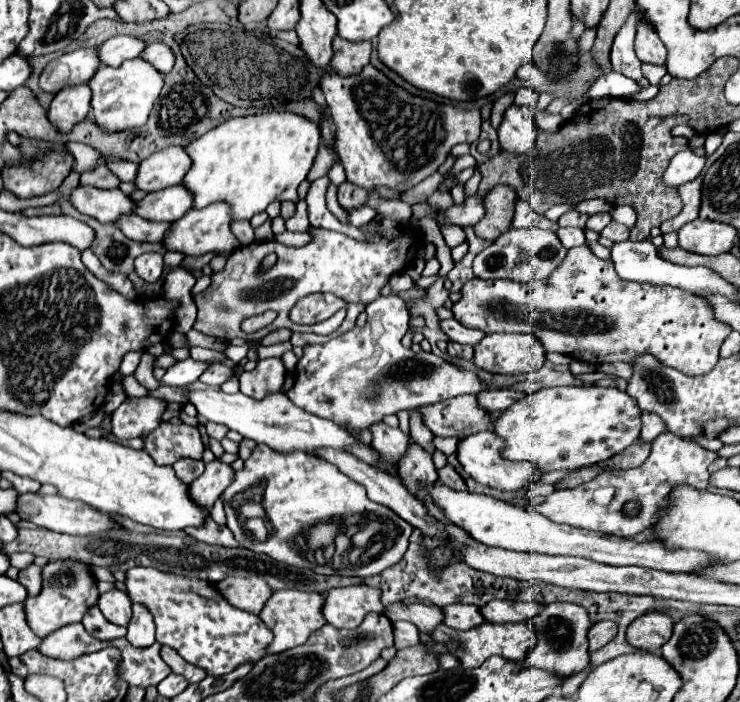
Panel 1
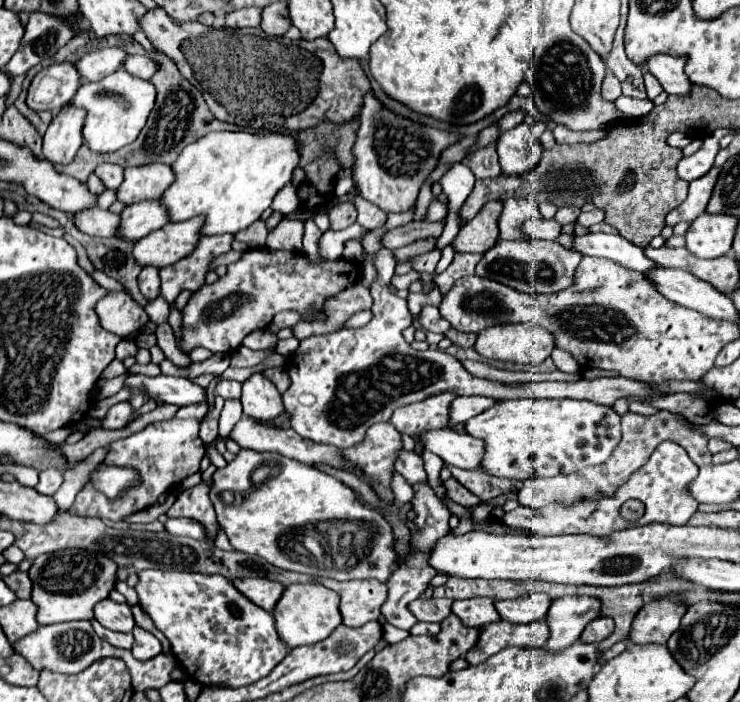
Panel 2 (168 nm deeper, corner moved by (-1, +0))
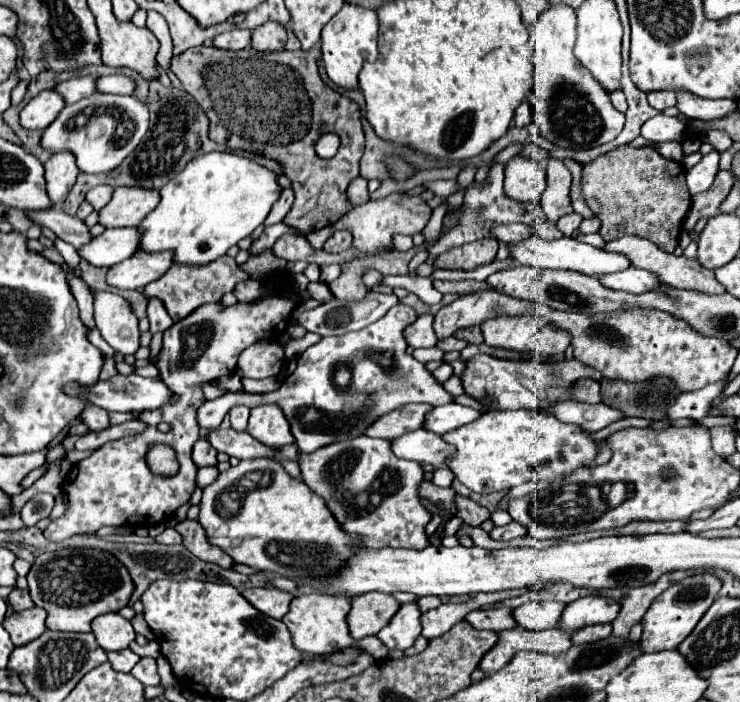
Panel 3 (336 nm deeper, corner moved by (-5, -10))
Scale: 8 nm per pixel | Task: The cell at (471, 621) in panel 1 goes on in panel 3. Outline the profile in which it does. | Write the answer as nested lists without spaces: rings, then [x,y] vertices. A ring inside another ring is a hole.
[[[504,606],[472,610],[466,614],[464,620],[470,622],[470,626],[476,630],[492,630],[492,632],[510,630],[516,626],[516,620],[512,618],[512,610],[504,608]]]

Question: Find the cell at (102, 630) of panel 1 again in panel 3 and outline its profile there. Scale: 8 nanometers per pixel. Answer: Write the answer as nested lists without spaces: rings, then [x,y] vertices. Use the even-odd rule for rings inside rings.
[[[124,648],[124,650],[118,650],[118,652],[108,652],[108,660],[110,660],[114,670],[130,672],[134,668],[134,664],[140,660],[140,656],[134,654],[130,648]]]

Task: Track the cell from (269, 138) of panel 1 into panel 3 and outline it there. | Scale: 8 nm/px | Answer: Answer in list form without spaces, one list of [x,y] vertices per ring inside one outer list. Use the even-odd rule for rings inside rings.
[[[208,152],[192,162],[176,174],[162,190],[160,190],[160,204],[142,220],[140,228],[144,232],[140,248],[146,252],[158,250],[174,250],[176,264],[206,264],[214,258],[220,258],[228,252],[228,248],[236,246],[242,238],[250,236],[254,228],[258,228],[268,212],[272,210],[274,202],[280,198],[280,184],[278,174],[268,170],[266,166],[254,162],[248,156],[240,156],[234,152]]]

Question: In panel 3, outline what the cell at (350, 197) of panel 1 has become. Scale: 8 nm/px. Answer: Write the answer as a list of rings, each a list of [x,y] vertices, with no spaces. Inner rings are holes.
[[[336,230],[324,244],[326,252],[342,252],[352,246],[352,234],[348,230]]]

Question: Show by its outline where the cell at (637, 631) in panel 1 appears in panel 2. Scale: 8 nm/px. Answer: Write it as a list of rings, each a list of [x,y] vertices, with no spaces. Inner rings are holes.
[[[658,598],[644,604],[634,618],[630,630],[632,644],[666,644],[668,638],[680,628],[680,620],[686,614],[686,604],[674,598]]]

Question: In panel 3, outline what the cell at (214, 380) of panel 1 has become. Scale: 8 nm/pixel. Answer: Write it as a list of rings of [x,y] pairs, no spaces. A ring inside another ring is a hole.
[[[240,404],[240,406],[234,406],[234,408],[230,408],[228,416],[230,416],[232,428],[234,428],[234,430],[246,430],[248,414],[250,414],[250,410],[248,410],[246,406],[242,406],[242,404]]]

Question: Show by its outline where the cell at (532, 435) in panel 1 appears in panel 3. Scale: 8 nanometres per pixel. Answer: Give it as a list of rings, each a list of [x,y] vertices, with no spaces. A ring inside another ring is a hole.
[[[520,408],[520,410],[488,410],[472,424],[466,424],[450,434],[444,434],[442,438],[446,442],[454,444],[458,450],[454,454],[454,458],[450,460],[448,468],[454,472],[454,476],[464,486],[468,486],[470,490],[480,492],[480,494],[510,490],[510,488],[514,488],[522,482],[528,482],[528,480],[540,482],[540,480],[556,480],[560,476],[568,476],[582,466],[594,466],[596,456],[600,452],[600,442],[594,440],[590,436],[590,432],[586,432],[578,424],[566,424],[550,414],[524,410],[524,408]]]

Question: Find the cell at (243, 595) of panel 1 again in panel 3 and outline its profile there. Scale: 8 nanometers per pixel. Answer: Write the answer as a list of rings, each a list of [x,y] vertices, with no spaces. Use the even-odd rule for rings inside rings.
[[[266,586],[266,588],[250,588],[250,590],[244,590],[242,596],[252,604],[256,606],[262,614],[266,616],[272,616],[276,620],[280,620],[286,612],[288,612],[288,606],[292,602],[292,594],[288,592],[282,592],[278,588],[272,588],[272,586]]]

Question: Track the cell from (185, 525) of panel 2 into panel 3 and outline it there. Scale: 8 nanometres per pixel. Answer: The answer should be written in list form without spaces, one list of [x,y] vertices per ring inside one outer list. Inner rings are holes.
[[[166,528],[160,536],[156,536],[156,542],[160,542],[160,544],[182,544],[182,536],[174,528]]]

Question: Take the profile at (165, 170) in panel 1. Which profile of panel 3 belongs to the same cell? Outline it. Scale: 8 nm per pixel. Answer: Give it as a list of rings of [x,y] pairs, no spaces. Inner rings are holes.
[[[122,186],[114,190],[112,200],[100,210],[100,224],[106,228],[138,226],[150,210],[160,202],[158,190],[148,190],[140,186]]]

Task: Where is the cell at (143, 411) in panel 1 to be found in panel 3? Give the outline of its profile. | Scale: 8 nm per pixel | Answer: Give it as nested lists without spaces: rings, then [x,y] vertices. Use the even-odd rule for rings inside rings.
[[[86,406],[86,410],[80,414],[84,424],[88,424],[88,428],[92,428],[94,432],[100,432],[100,430],[106,430],[110,428],[110,416],[106,410],[102,408],[96,408],[96,406]]]

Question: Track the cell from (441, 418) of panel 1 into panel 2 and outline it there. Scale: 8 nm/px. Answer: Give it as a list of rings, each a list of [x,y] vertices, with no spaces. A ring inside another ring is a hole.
[[[442,392],[422,402],[402,406],[394,410],[394,416],[390,416],[388,422],[400,434],[408,434],[408,436],[414,436],[414,434],[420,434],[432,428],[446,428],[448,426],[448,406],[454,398],[456,396],[450,392]]]

